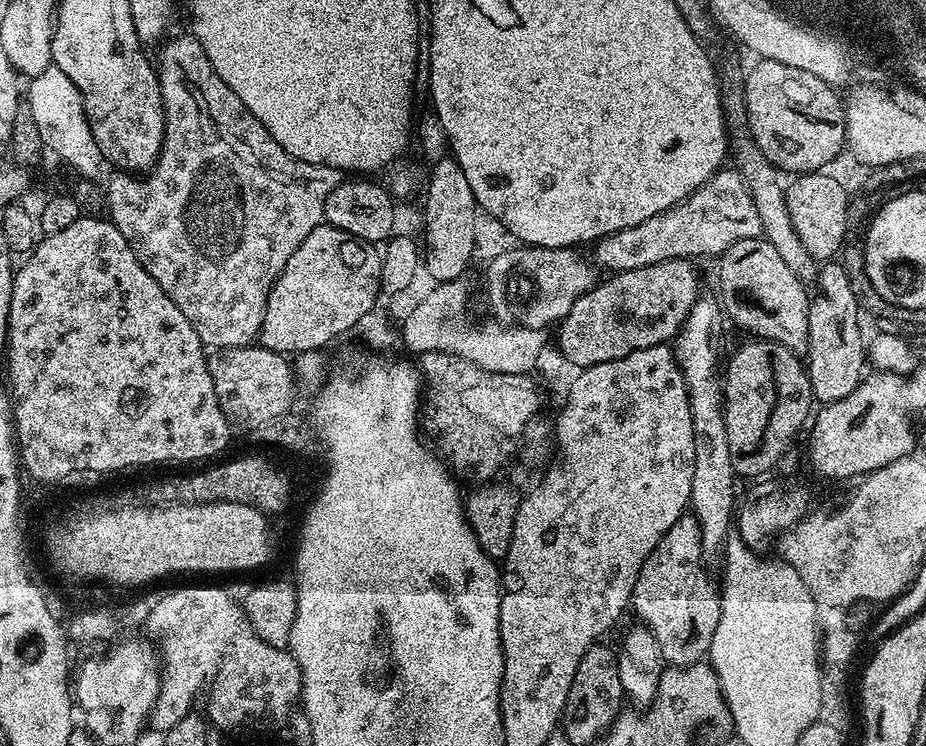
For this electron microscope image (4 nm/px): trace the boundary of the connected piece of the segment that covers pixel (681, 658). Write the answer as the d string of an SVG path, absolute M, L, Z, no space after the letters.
M685 514L680 516L666 534L654 546L650 558L642 566L642 570L636 579L636 585L632 591L630 601L631 611L636 611L641 616L643 627L650 629L660 647L660 655L669 665L683 666L695 664L701 658L709 655L711 639L718 627L721 589L708 577L704 569L704 555L706 549L703 542L703 534L695 515Z

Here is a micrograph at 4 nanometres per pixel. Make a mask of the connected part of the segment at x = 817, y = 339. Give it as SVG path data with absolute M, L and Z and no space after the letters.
M836 262L825 263L819 269L818 281L824 287L824 292L817 296L815 293L808 306L806 367L812 395L821 405L846 398L846 394L859 386L866 368L866 336L864 340L860 333L862 311L858 292L852 289L852 280L847 270L840 264L832 263Z

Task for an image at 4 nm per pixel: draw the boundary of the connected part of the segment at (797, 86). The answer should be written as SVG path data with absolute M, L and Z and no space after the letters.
M757 59L755 63L752 73L743 77L748 130L752 134L752 141L781 173L814 172L814 166L802 166L804 156L798 154L798 148L802 146L794 142L794 136L796 136L794 132L798 130L798 126L804 128L800 130L804 132L802 136L808 136L806 134L808 130L816 132L812 136L830 132L828 118L818 116L818 108L826 108L826 106L818 106L820 104L818 98L820 98L820 90L831 92L834 90L833 85L806 70L798 70L798 66L786 66L782 62L761 59Z

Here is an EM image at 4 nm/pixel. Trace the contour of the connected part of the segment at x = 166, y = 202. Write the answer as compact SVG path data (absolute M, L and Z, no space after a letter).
M185 34L176 36L160 52L160 64L155 65L156 75L160 77L160 93L164 103L164 141L160 147L160 153L156 163L152 165L150 171L143 177L141 184L128 184L129 177L124 174L116 174L108 184L108 212L112 224L118 230L122 230L122 238L130 242L130 250L134 250L134 258L142 262L142 266L166 290L166 294L186 314L186 318L194 326L198 338L209 349L218 348L246 348L249 347L259 337L260 329L264 326L264 315L266 314L266 302L272 293L272 287L276 285L276 279L282 274L286 262L290 262L290 254L302 246L306 234L314 230L319 224L324 223L324 207L326 206L326 194L334 190L334 186L340 183L342 173L339 168L325 168L318 164L307 164L301 160L296 160L274 138L270 138L270 130L246 110L242 98L218 78L214 66L206 58L206 50L196 41L195 36Z

